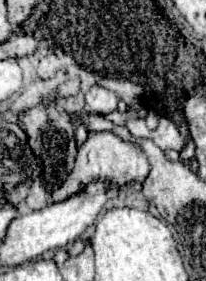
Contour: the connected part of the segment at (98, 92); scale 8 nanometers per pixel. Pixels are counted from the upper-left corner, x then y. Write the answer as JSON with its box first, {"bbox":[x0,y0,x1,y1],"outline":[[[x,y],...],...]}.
{"bbox":[86,85,118,115],"outline":[[[94,85],[86,91],[86,111],[92,111],[98,115],[108,115],[116,109],[116,103],[118,103],[118,95],[110,89]]]}

